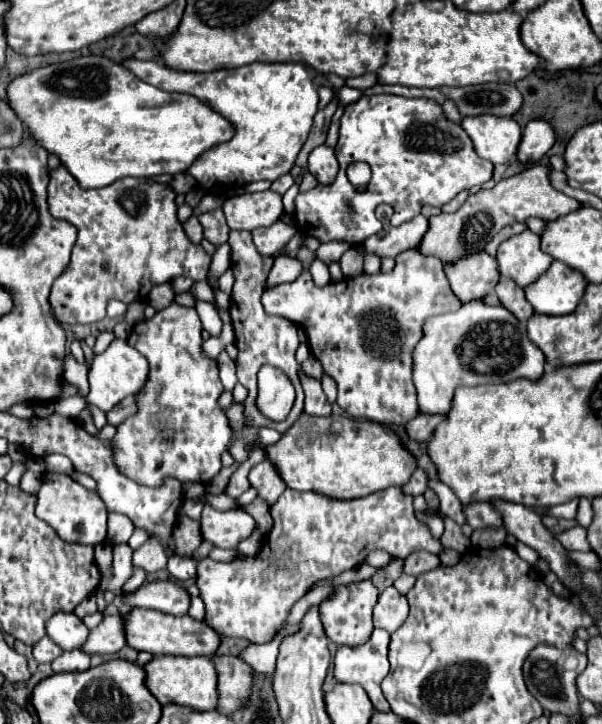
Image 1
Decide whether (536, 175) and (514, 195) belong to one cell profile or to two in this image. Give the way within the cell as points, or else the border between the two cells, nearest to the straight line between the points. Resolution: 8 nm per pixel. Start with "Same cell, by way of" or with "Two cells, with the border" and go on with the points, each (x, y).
Same cell, by way of (524, 184)

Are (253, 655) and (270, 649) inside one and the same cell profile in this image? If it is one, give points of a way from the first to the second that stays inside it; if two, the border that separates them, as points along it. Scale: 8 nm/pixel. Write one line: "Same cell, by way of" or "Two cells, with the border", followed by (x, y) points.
Same cell, by way of (262, 655)

